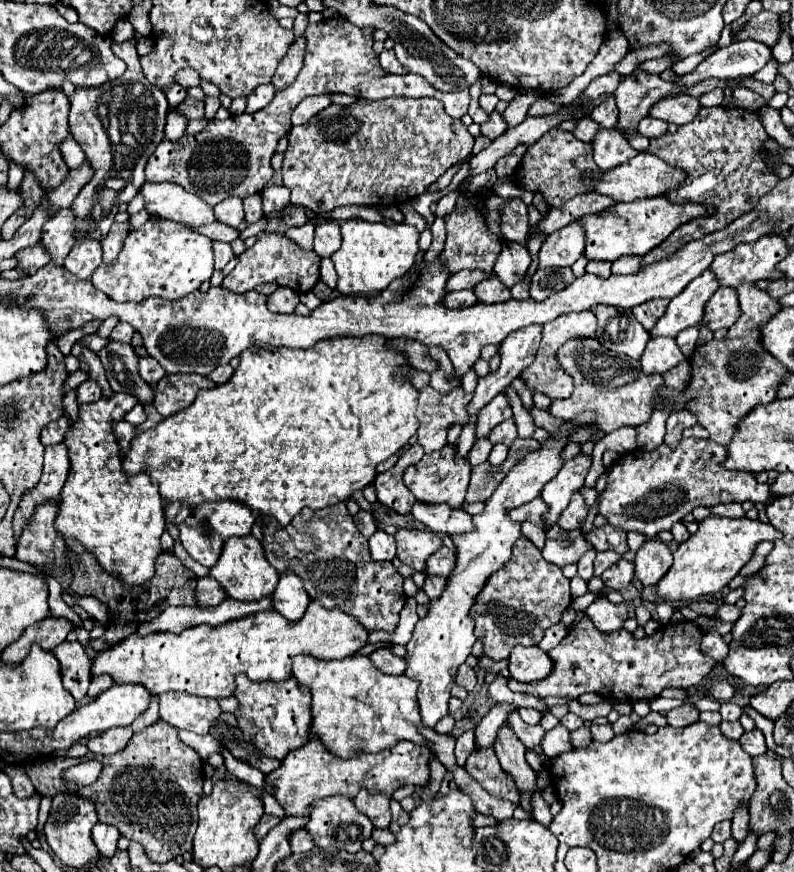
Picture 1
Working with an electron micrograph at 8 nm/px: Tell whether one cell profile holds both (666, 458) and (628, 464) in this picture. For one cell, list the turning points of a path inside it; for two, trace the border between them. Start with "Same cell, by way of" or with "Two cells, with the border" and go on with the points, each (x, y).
Same cell, by way of (648, 474), (638, 465)

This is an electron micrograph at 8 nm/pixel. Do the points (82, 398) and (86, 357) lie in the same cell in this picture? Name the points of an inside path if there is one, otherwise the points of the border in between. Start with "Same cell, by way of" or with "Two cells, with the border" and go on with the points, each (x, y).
Two cells, with the border (88, 378), (92, 379), (94, 382), (97, 382), (99, 384), (99, 387), (102, 391), (102, 398)

